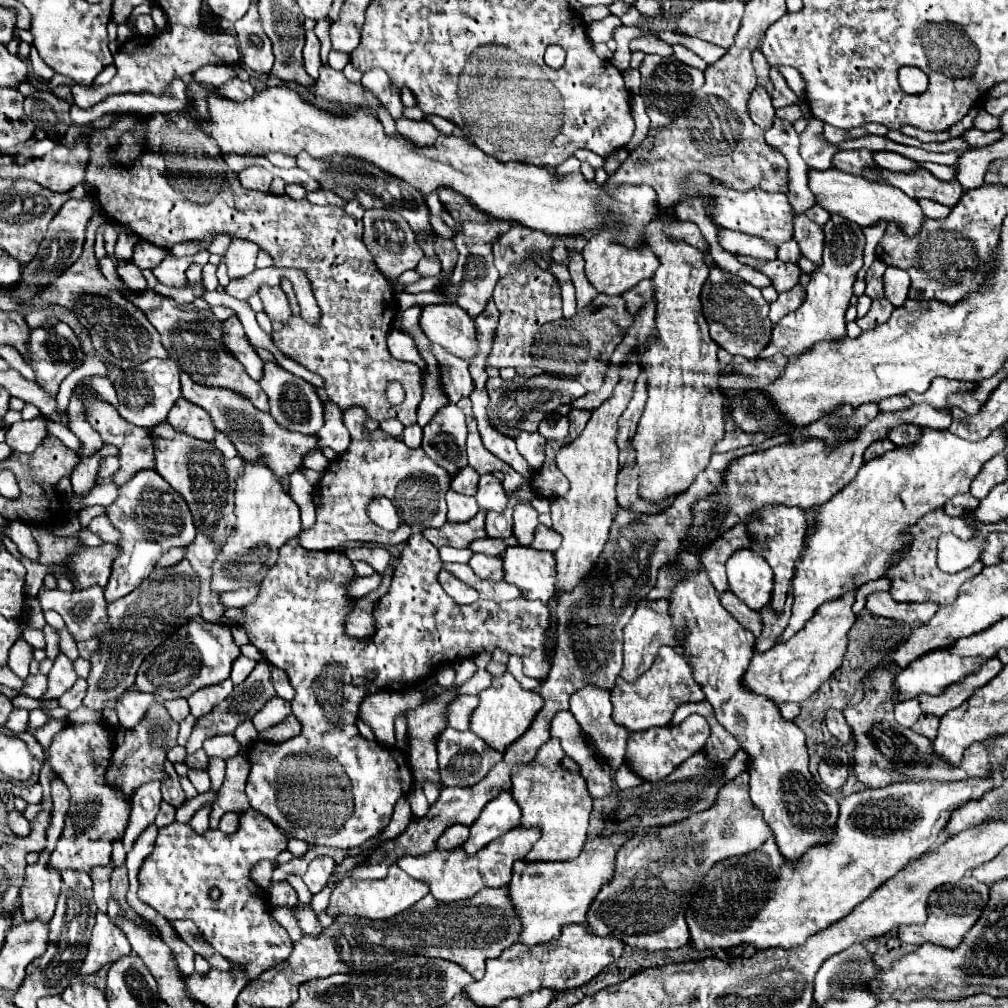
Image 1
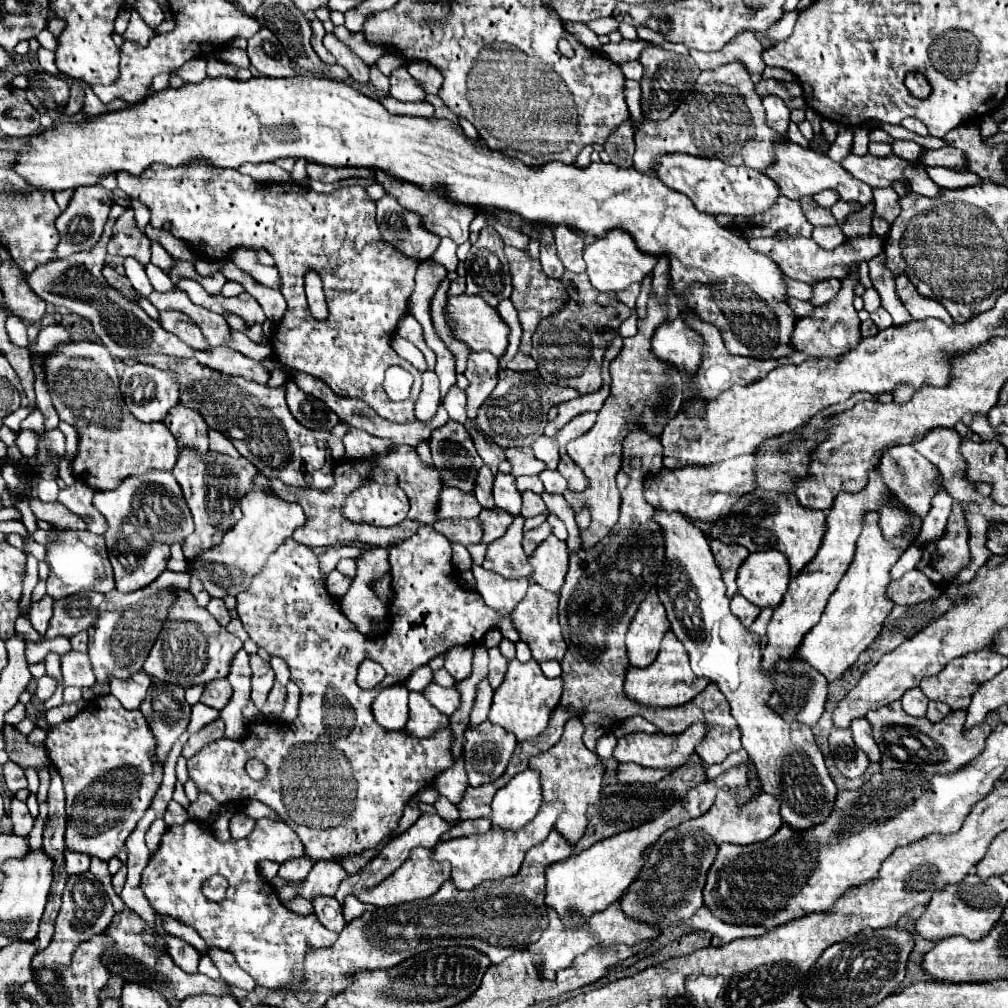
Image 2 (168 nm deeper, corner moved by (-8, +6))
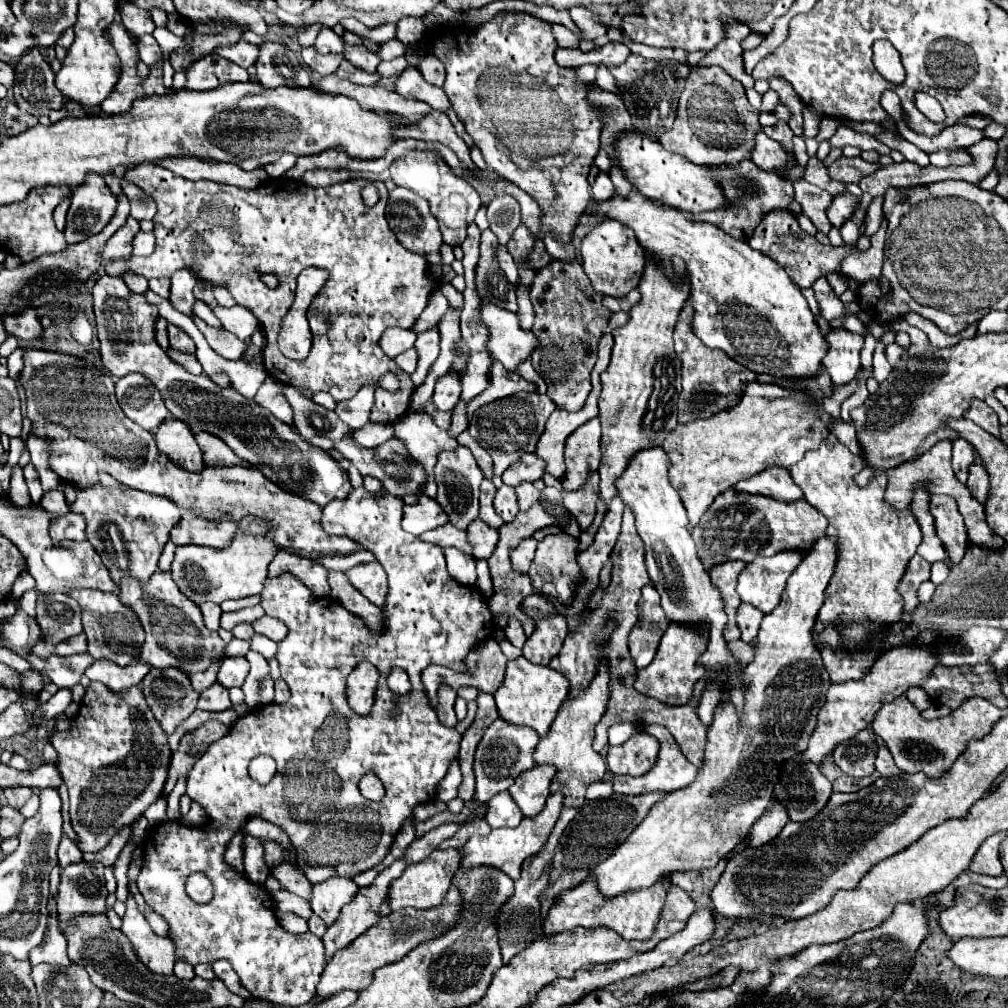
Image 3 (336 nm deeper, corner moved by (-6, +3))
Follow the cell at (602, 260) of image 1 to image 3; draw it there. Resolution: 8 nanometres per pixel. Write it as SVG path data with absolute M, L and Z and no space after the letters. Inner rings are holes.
M612 218L598 222L588 232L588 236L582 240L580 256L582 256L582 268L590 278L594 290L608 296L618 296L618 298L626 296L630 290L638 286L644 272L644 262L646 262L646 254L644 250L640 250L632 230L628 230L628 226Z

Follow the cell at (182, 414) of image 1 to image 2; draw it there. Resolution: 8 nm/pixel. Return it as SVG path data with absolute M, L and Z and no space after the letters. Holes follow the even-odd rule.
M178 403L166 415L164 423L184 447L192 447L200 455L208 451L208 427L198 411L192 411L190 407L182 407L182 403Z

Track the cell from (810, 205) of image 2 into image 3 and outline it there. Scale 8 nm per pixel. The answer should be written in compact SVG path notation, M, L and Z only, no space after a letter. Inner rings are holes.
M806 180L794 182L794 190L796 190L794 198L802 206L802 214L806 214L822 234L828 234L832 224L828 222L826 210L832 204L832 196L826 190L818 188Z

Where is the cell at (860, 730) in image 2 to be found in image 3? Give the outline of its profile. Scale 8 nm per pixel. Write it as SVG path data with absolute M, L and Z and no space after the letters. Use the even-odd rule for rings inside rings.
M880 742L880 748L878 748L878 756L876 756L876 770L882 776L896 776L896 774L900 774L898 766L892 760L892 754L886 750L886 746L882 742Z

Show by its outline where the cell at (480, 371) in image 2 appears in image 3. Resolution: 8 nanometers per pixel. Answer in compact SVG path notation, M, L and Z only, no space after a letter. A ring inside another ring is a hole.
M494 362L492 368L490 368L490 384L488 388L476 396L470 404L468 404L468 418L472 416L472 412L488 402L494 402L494 400L500 400L500 398L508 398L512 394L518 394L518 392L536 392L536 384L524 380L520 374L516 372L508 372L504 370L504 366L500 366L500 362Z

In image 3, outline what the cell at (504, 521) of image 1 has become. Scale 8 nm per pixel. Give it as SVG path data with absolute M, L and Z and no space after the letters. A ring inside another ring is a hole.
M474 520L468 526L468 542L472 542L472 558L488 560L492 556L492 550L496 548L498 530L490 528L482 520Z

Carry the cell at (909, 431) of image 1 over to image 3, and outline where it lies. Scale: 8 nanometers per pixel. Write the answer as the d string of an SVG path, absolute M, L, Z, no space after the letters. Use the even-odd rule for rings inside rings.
M976 464L970 466L968 489L972 497L976 498L980 504L986 502L986 498L988 498L988 474L984 472L982 466L976 466Z

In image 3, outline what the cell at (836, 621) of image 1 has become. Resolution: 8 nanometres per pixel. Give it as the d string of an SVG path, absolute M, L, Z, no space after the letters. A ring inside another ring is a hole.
M828 434L818 450L810 450L790 468L794 482L804 490L806 502L828 518L826 536L836 540L836 570L816 620L814 640L818 642L822 628L836 626L848 648L854 648L856 642L870 640L872 632L882 624L892 624L902 618L904 602L896 586L908 560L922 542L914 514L910 510L896 510L884 502L886 474L874 474L864 488L856 486L854 476L862 468L866 468L862 456L852 454L834 434Z

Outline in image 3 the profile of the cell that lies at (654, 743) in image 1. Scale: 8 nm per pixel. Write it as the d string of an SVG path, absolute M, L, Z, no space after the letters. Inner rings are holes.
M636 732L624 744L610 746L606 762L614 774L642 776L654 766L658 748L660 744L656 742L656 738L646 732Z

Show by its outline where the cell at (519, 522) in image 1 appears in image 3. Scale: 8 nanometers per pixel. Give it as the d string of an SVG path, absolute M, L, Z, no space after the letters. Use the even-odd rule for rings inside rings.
M524 482L524 484L516 486L516 496L518 496L518 508L520 508L522 512L526 512L526 510L538 500L540 492L534 488L534 484Z

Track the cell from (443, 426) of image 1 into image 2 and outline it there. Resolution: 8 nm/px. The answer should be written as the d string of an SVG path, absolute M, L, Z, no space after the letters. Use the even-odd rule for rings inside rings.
M448 421L430 437L434 465L442 471L444 485L472 491L478 469L484 465L474 449L472 437L458 421Z

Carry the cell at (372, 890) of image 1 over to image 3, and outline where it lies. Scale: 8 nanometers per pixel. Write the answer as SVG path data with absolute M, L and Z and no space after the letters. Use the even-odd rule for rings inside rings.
M434 850L426 860L418 864L410 864L400 878L396 878L390 886L390 908L392 910L404 910L404 908L416 908L426 910L434 908L442 902L444 894L452 886L452 878L456 870L460 868L460 850Z

